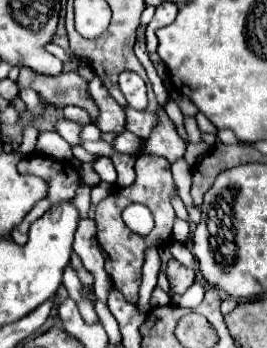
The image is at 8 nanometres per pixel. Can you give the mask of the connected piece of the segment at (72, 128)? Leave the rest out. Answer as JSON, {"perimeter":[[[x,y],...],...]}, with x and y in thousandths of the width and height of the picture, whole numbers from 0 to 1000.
{"perimeter":[[[243,345],[243,351],[213,351],[213,362],[206,362],[206,379],[213,385],[228,385],[236,391],[236,379],[243,379],[243,402],[266,414],[266,420],[281,420],[281,414],[296,414],[296,379],[303,379],[303,356],[288,356],[288,351],[266,351],[266,345]]]}

